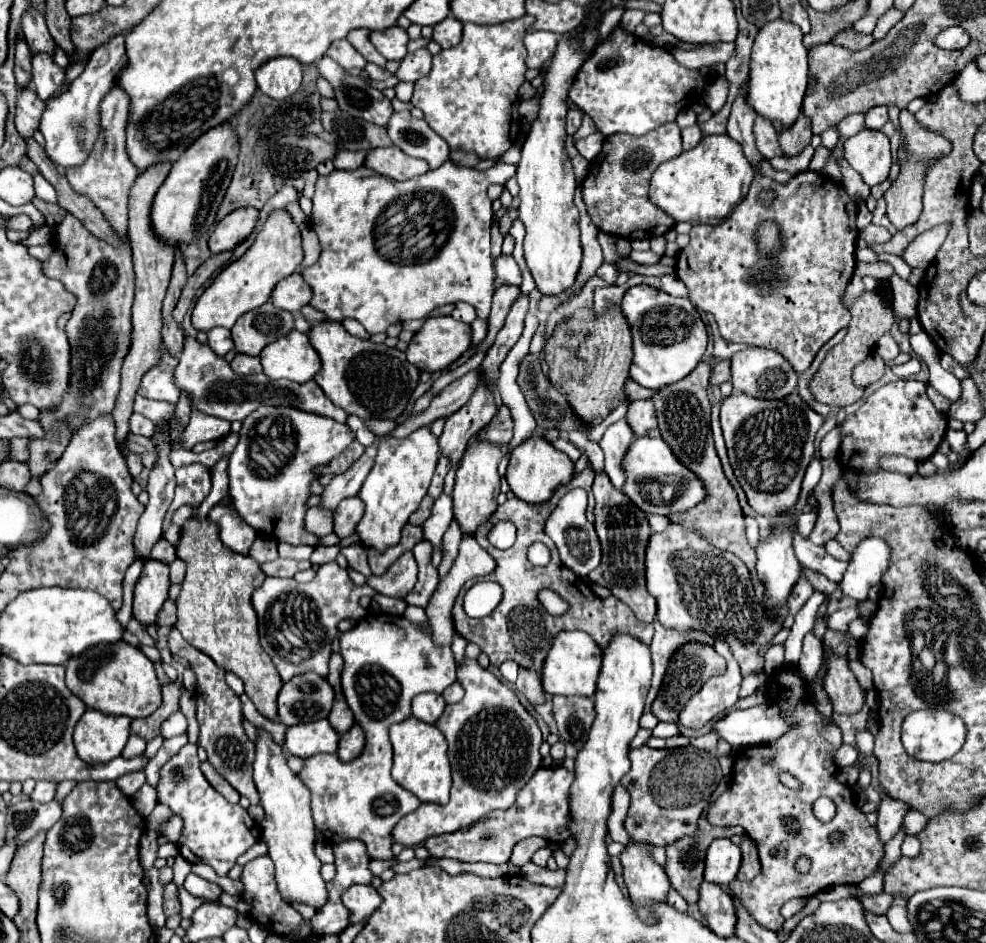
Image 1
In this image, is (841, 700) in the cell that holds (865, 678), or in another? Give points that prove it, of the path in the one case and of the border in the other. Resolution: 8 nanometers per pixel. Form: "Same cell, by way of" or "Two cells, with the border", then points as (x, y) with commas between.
Two cells, with the border (849, 660), (849, 669), (851, 669), (853, 675), (855, 675), (855, 677), (857, 678), (859, 685), (865, 692)

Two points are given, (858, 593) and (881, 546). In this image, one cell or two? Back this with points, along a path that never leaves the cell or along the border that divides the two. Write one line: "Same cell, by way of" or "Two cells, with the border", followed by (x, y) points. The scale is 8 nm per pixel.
Same cell, by way of (865, 570)

